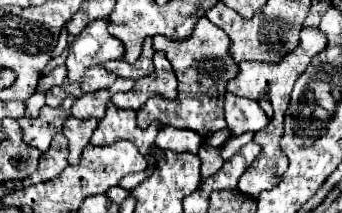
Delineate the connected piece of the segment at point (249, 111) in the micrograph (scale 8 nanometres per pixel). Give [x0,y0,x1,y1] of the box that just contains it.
[226,95,268,137]

